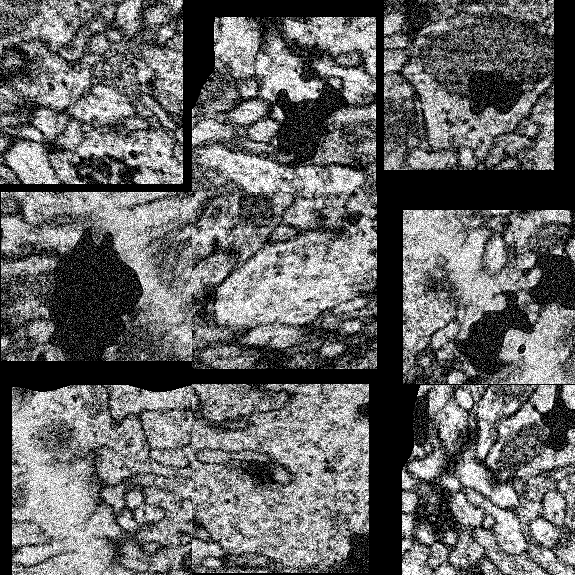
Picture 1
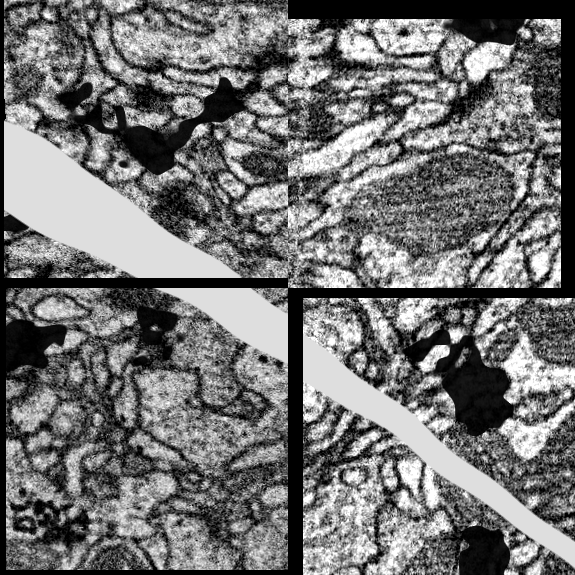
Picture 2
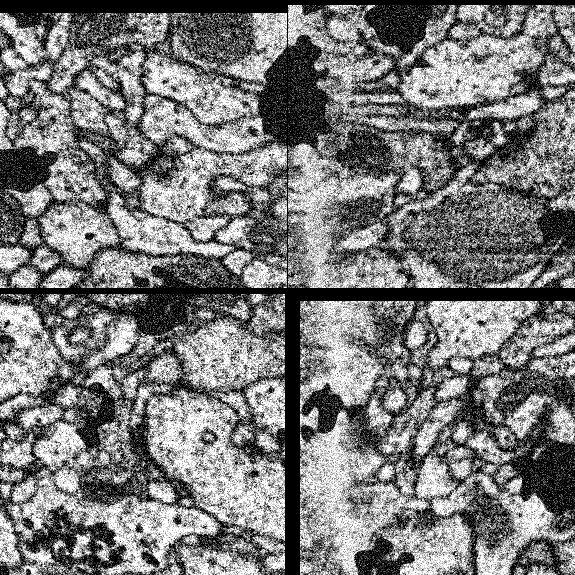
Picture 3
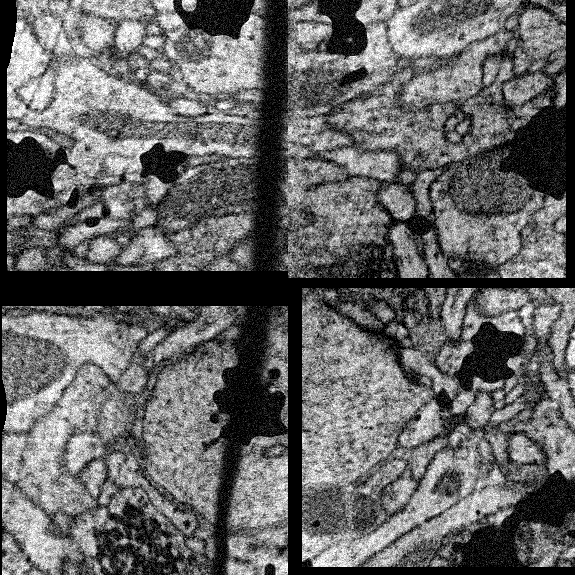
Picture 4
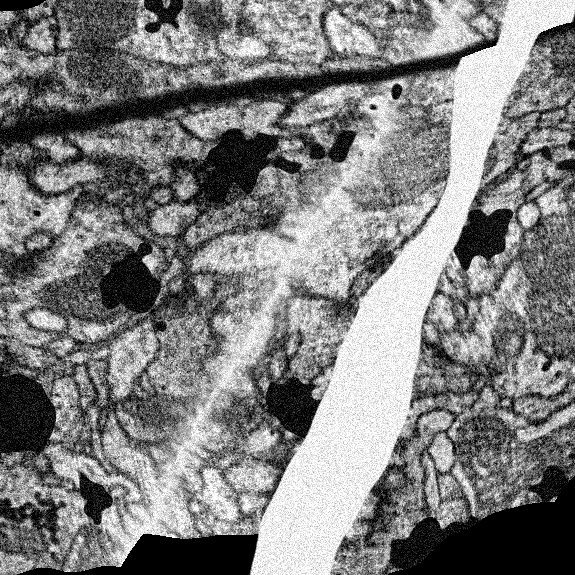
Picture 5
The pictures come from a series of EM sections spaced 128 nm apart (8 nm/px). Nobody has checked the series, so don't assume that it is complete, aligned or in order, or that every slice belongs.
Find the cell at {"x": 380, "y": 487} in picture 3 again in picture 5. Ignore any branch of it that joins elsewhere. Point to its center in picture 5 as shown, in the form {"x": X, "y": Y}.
{"x": 401, "y": 521}

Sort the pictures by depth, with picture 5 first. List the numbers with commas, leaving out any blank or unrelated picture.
5, 2, 3, 1, 4

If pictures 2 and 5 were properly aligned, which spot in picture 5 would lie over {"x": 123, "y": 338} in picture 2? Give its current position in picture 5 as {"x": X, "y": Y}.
{"x": 99, "y": 341}

